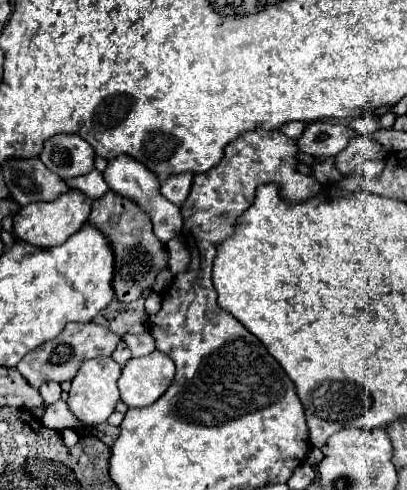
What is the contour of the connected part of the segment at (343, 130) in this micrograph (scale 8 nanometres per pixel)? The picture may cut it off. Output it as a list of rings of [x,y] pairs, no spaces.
[[[315,121],[305,127],[305,133],[301,135],[301,139],[297,139],[297,143],[303,153],[309,153],[313,157],[333,157],[343,151],[357,135],[361,133],[347,125]]]

